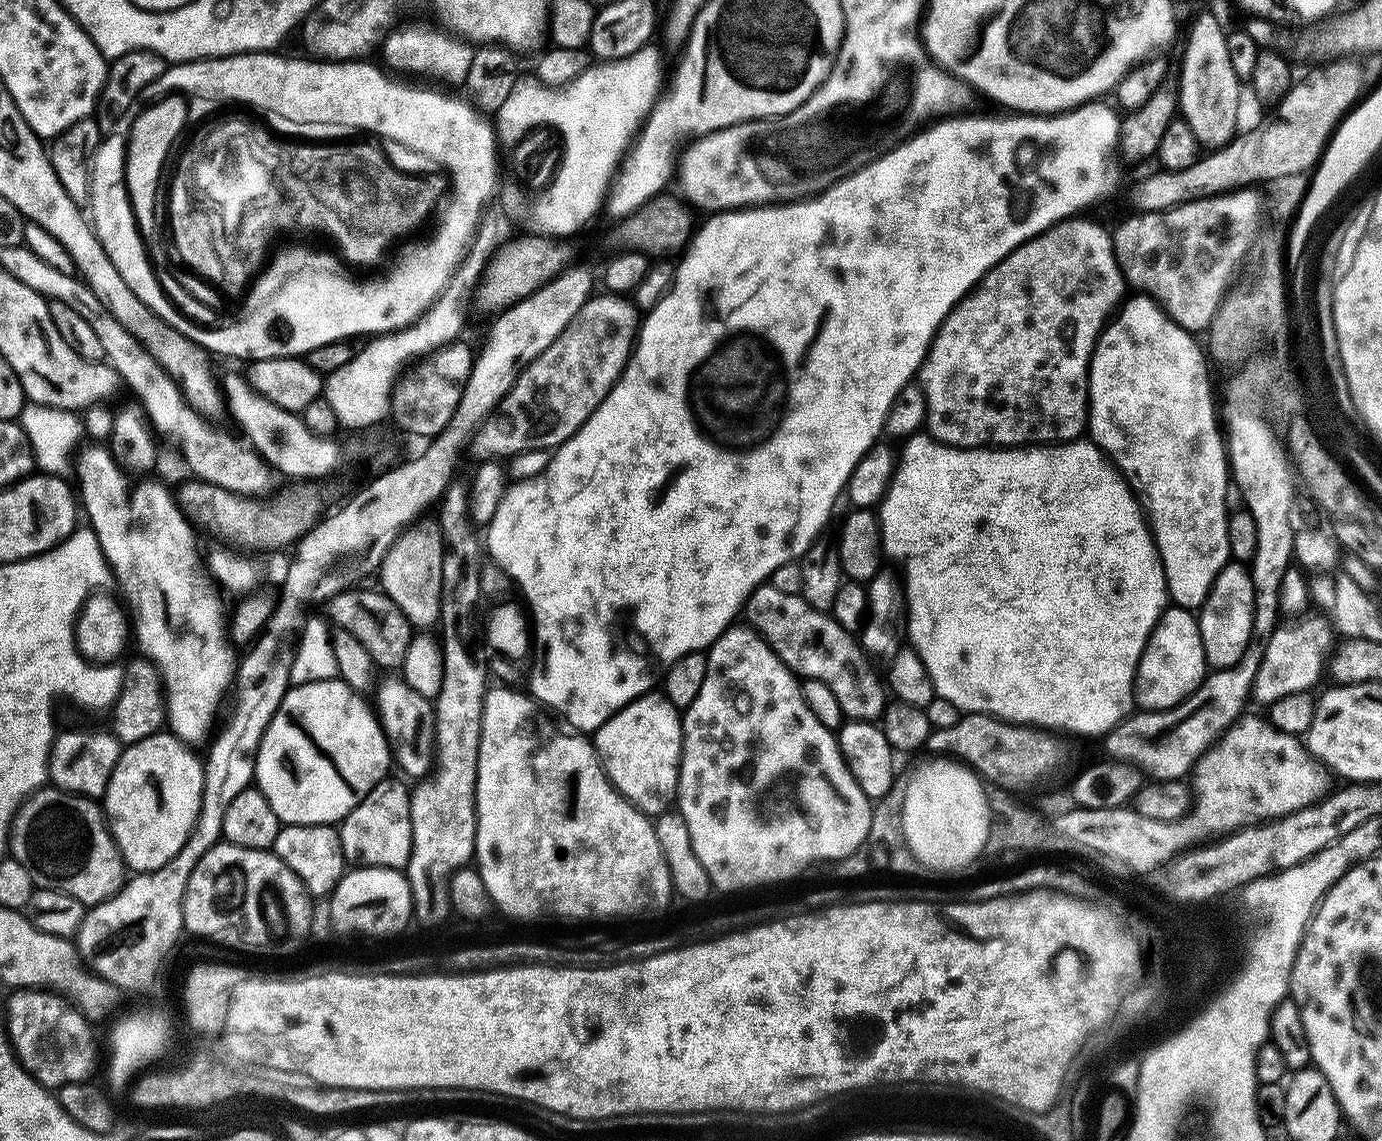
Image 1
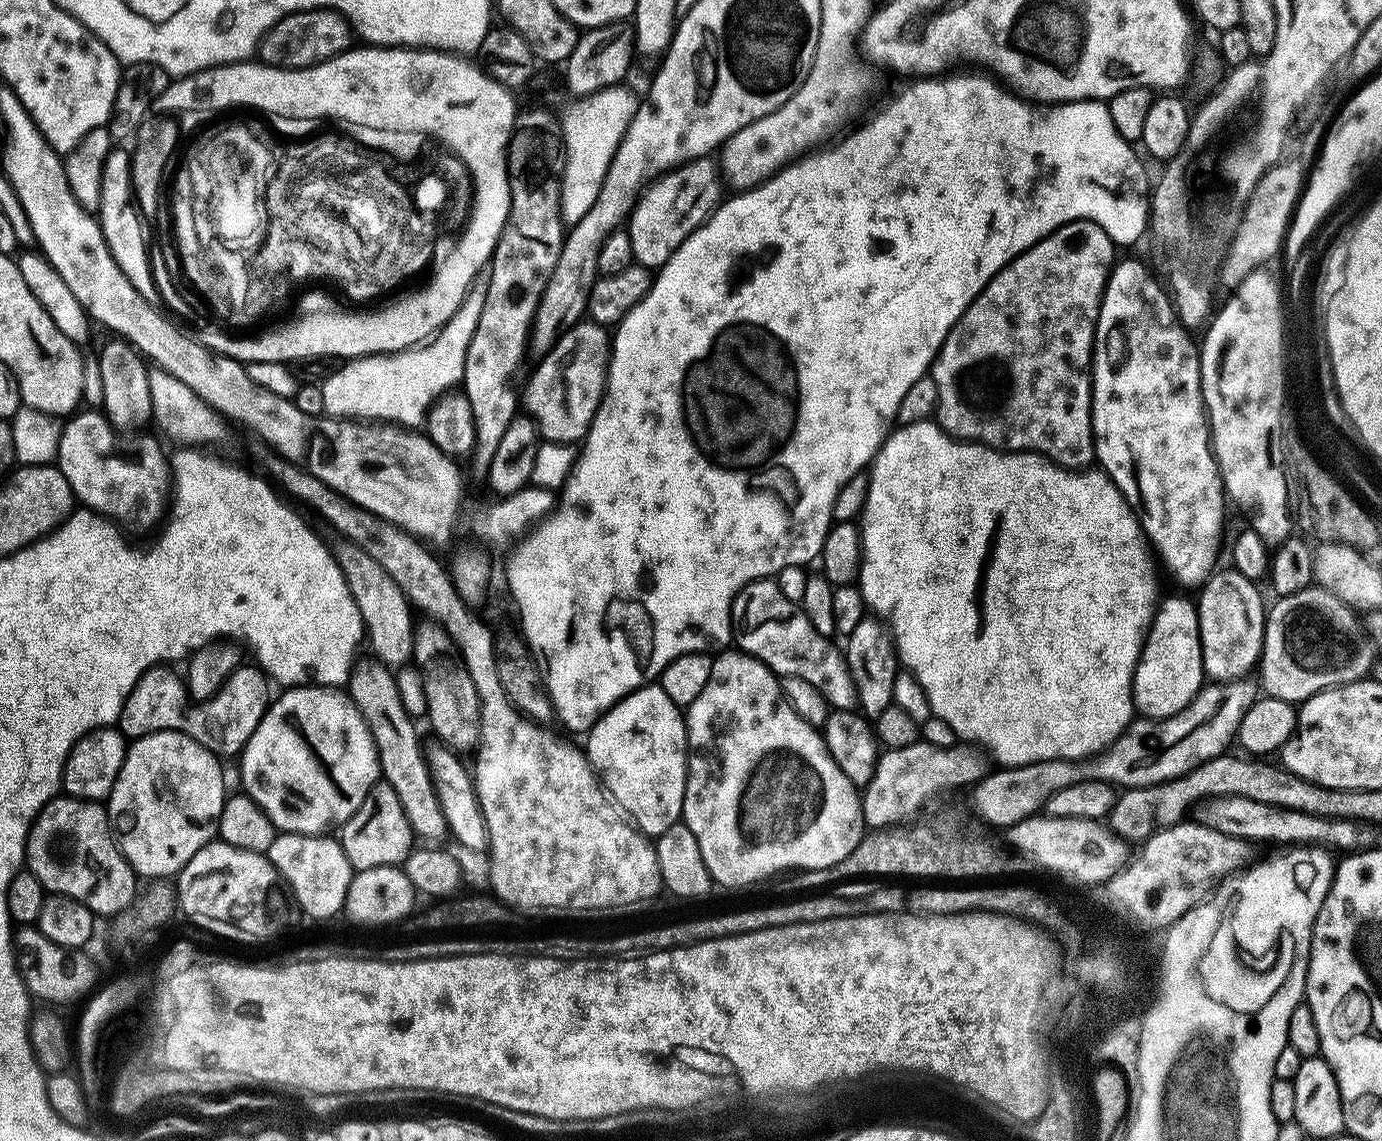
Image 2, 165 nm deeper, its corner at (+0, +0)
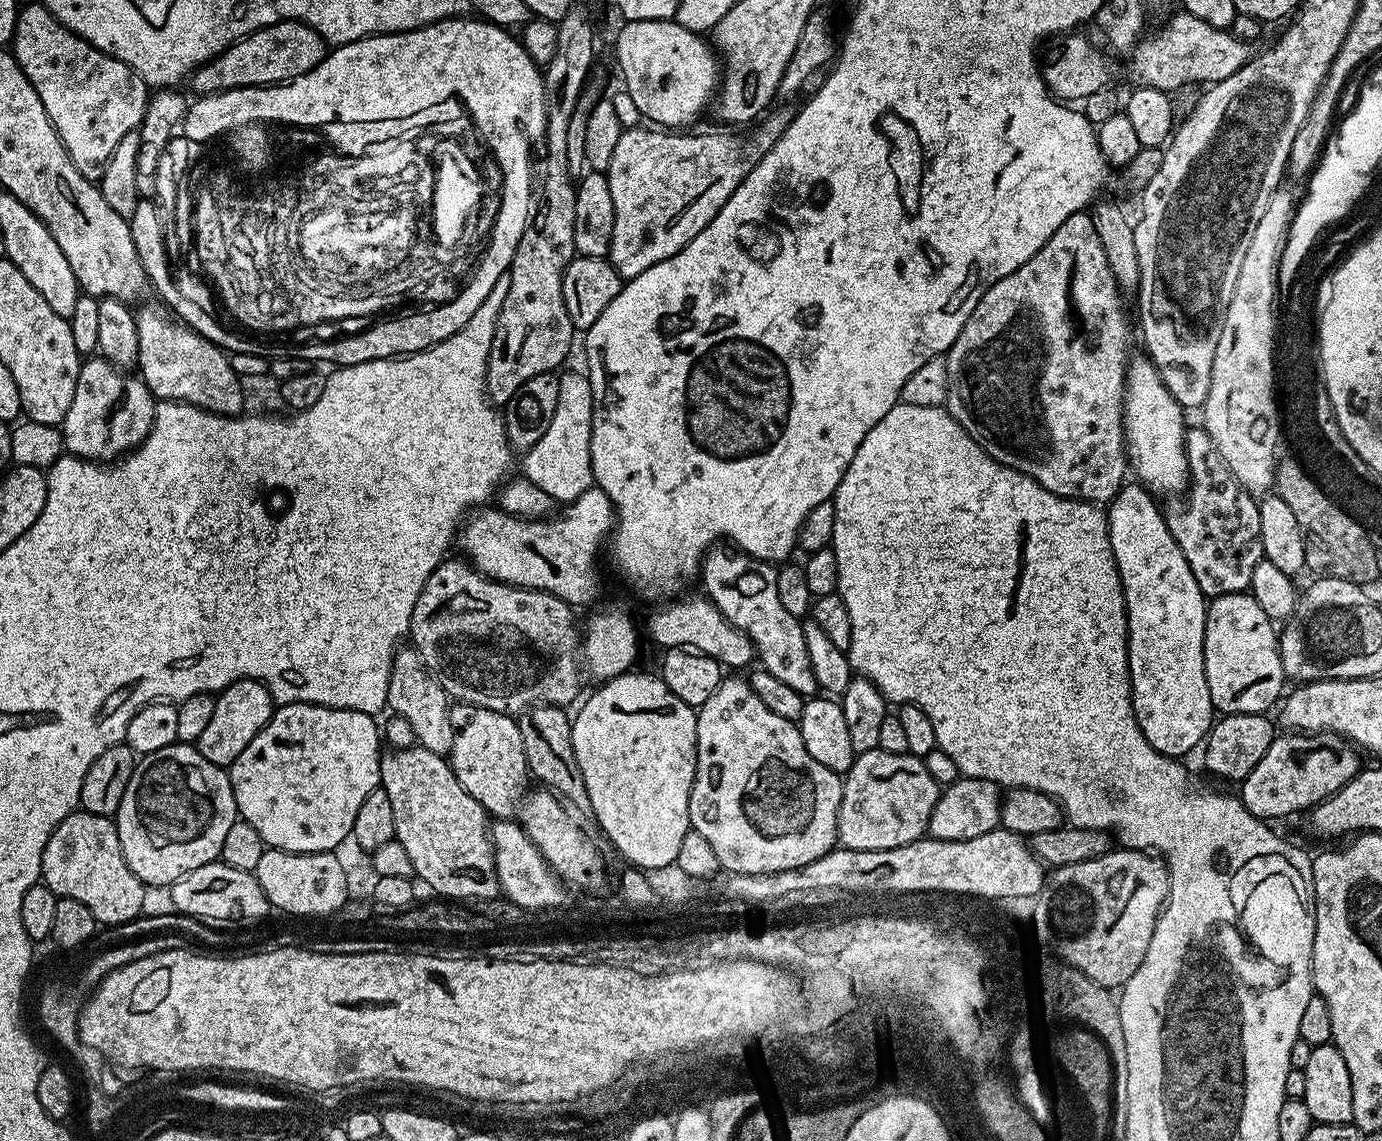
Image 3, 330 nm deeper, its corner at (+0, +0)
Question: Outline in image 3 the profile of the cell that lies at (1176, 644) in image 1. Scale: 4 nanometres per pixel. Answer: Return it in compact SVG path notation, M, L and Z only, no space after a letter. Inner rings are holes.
M1139 482L1125 483L1106 508L1108 513L1108 537L1110 538L1110 546L1114 550L1120 581L1124 587L1124 601L1128 611L1128 673L1132 679L1132 705L1134 706L1136 721L1146 738L1146 742L1150 742L1150 746L1154 746L1154 750L1158 750L1163 756L1184 758L1187 752L1192 752L1195 748L1197 751L1203 745L1214 723L1210 686L1206 682L1206 670L1204 669L1204 614L1206 611L1206 598L1202 594L1198 582L1194 582L1194 574L1190 570L1190 562L1186 562L1186 554L1182 554L1174 534L1170 534L1165 513L1160 513L1160 508L1156 505L1155 499L1157 500L1157 497L1149 489L1145 488L1143 484Z

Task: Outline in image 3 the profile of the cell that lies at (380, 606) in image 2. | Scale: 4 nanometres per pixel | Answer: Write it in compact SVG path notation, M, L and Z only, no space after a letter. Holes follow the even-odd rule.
M409 649L408 654L397 653L395 661L391 666L390 682L387 684L387 709L397 716L406 718L411 729L414 730L417 743L431 752L445 755L452 749L452 724L448 720L450 711L450 697L444 688L440 687L435 677L425 667L415 649Z

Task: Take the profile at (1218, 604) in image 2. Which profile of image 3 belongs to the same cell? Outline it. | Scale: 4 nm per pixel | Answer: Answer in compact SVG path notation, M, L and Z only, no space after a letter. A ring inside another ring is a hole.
M1248 592L1217 596L1204 614L1204 669L1213 709L1220 714L1258 714L1275 709L1285 695L1286 677L1277 629Z

